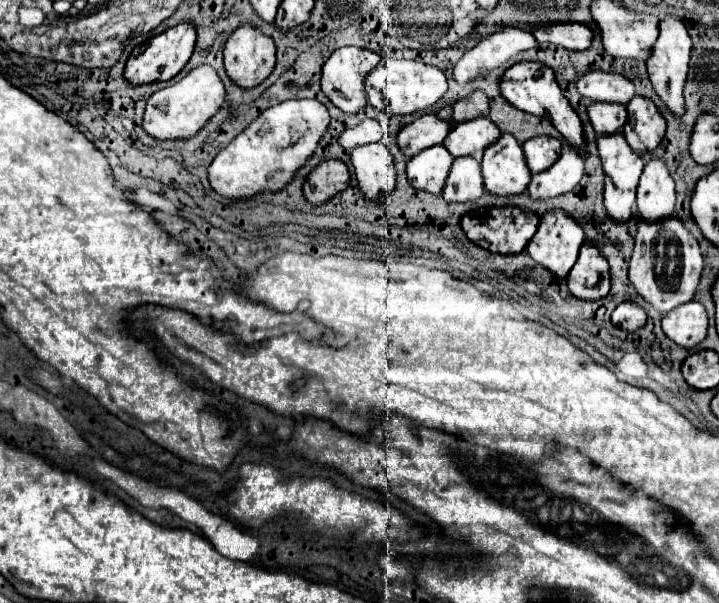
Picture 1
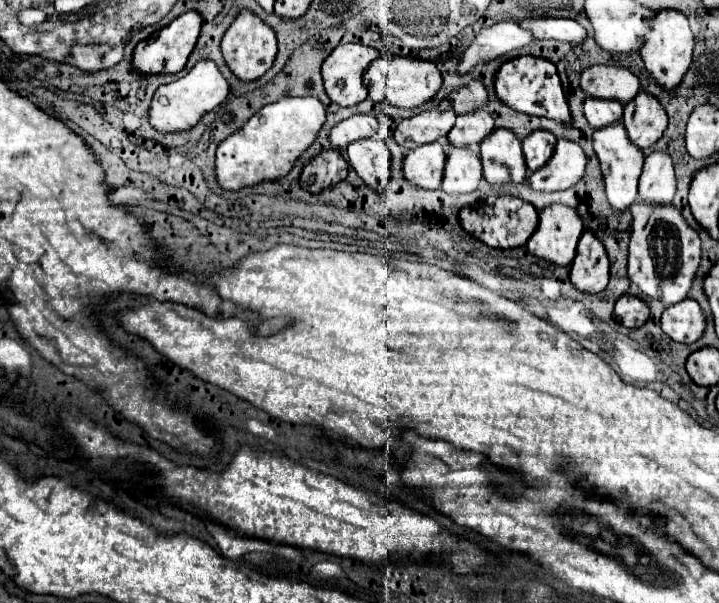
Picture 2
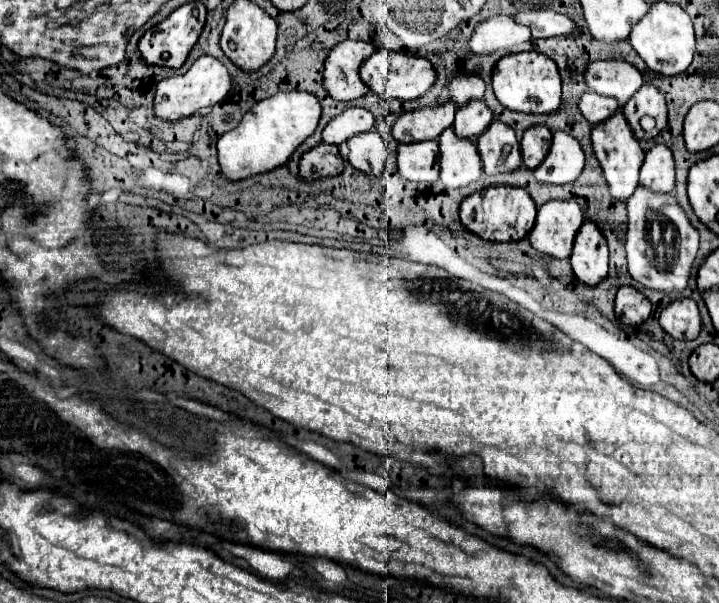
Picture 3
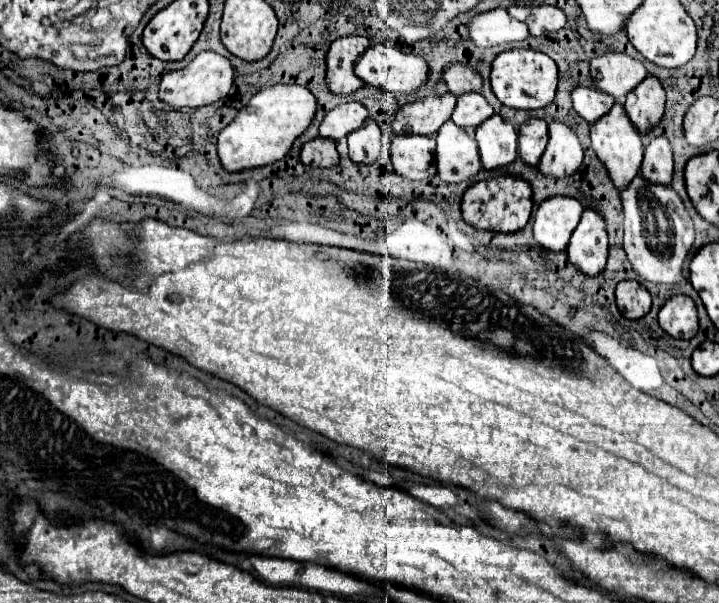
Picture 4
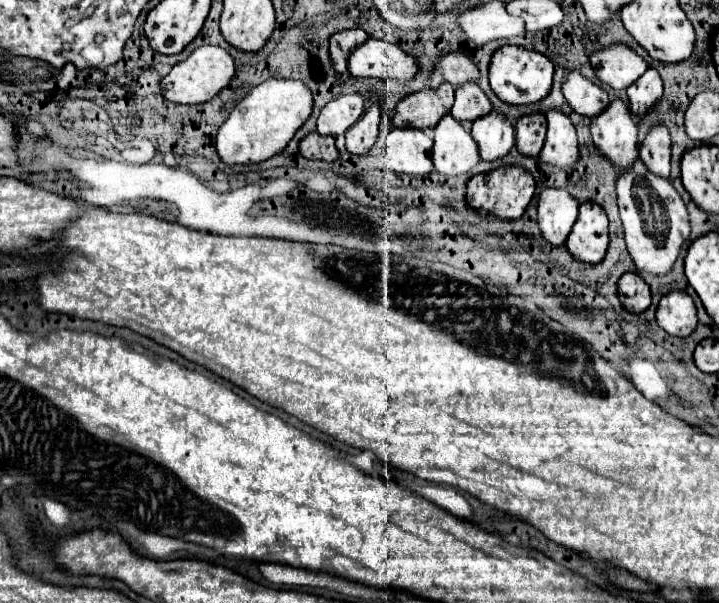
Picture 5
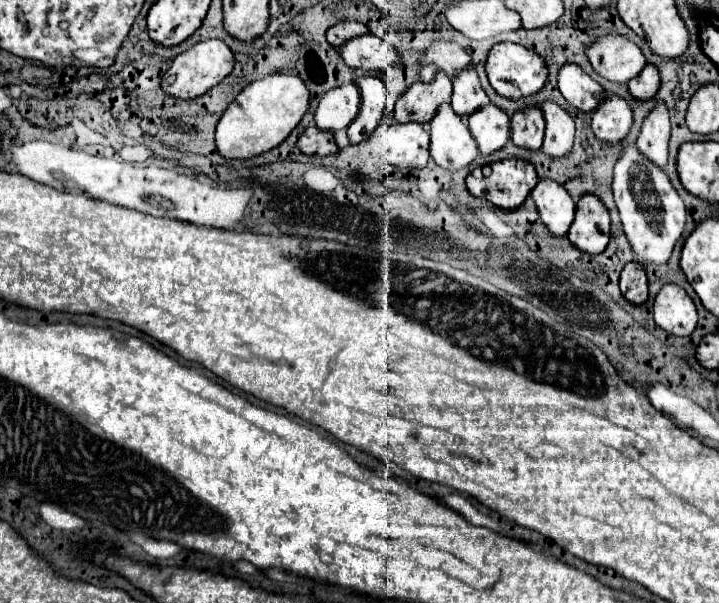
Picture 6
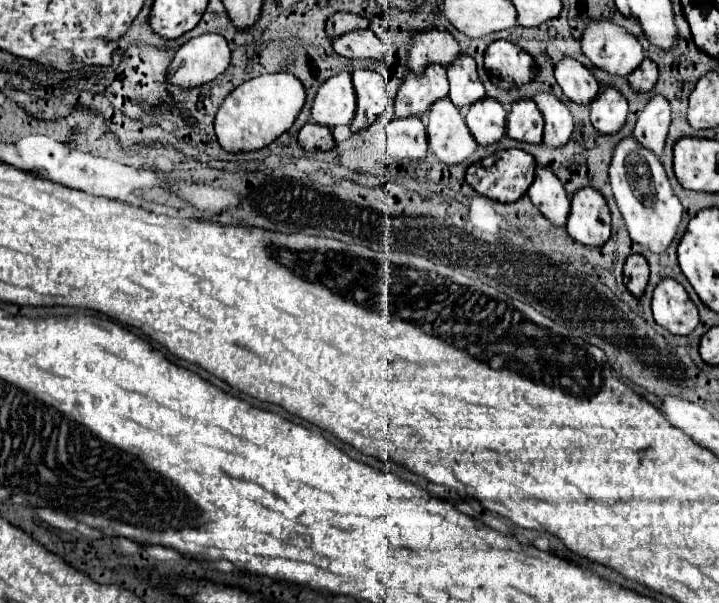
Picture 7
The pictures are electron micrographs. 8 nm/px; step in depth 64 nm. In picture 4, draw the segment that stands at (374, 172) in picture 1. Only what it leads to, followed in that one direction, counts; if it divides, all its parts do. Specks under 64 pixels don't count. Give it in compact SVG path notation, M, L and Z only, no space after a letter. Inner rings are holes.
M368 118L364 128L348 134L348 148L350 158L354 162L370 164L380 156L380 128L374 118Z

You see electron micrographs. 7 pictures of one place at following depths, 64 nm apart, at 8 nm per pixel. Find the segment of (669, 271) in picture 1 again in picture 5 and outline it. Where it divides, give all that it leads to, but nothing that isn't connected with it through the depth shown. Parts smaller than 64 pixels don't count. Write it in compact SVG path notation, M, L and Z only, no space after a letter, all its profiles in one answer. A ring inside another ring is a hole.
M636 160L636 164L632 164L632 168L624 172L624 176L616 178L616 194L620 220L624 224L626 246L636 268L640 272L652 272L654 276L666 274L676 262L680 246L690 236L688 210L680 194L674 190L670 180L664 180L662 176L652 176L652 172L644 168L642 160Z

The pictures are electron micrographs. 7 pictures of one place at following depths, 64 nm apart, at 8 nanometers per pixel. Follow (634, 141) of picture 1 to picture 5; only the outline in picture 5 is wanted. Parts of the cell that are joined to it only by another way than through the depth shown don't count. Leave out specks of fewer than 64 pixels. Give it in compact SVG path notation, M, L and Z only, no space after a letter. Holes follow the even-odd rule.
M648 68L644 76L640 76L640 80L636 80L636 84L632 84L626 92L632 114L644 116L646 110L662 96L662 78L654 68Z

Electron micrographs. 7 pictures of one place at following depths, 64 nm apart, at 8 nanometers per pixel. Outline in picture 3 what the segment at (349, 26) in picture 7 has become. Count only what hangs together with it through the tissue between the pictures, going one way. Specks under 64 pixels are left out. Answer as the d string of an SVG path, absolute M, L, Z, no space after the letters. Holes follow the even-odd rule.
M344 40L336 44L324 64L324 88L334 100L354 100L368 92L360 80L360 64L376 50L374 44L362 40Z

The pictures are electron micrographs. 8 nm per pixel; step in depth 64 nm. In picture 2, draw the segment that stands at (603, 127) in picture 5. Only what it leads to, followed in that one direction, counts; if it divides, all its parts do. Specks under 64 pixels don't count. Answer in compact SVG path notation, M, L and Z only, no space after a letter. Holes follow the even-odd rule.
M622 122L620 124L610 124L608 128L594 130L592 142L594 142L594 152L596 152L596 156L600 160L600 166L602 166L608 202L616 212L624 212L636 200L636 188L638 188L638 178L640 178L640 172L642 172L642 164L644 164L644 154L642 154L640 148L636 148L628 140L628 134L624 132Z

